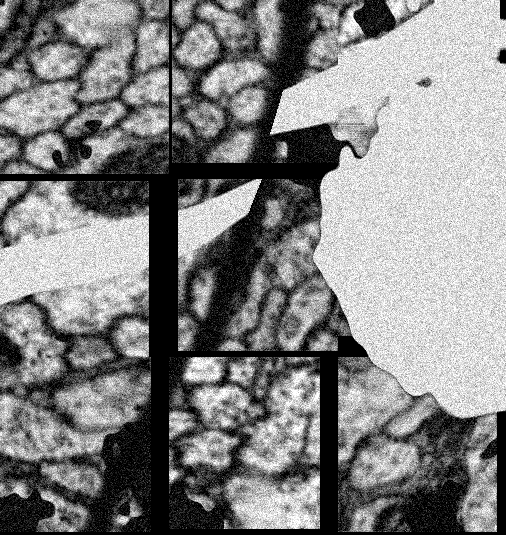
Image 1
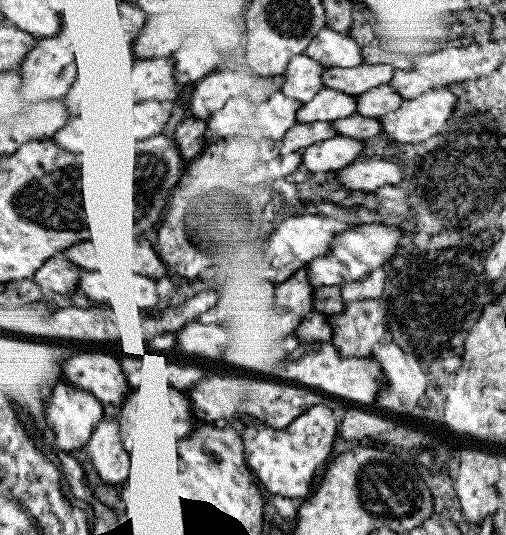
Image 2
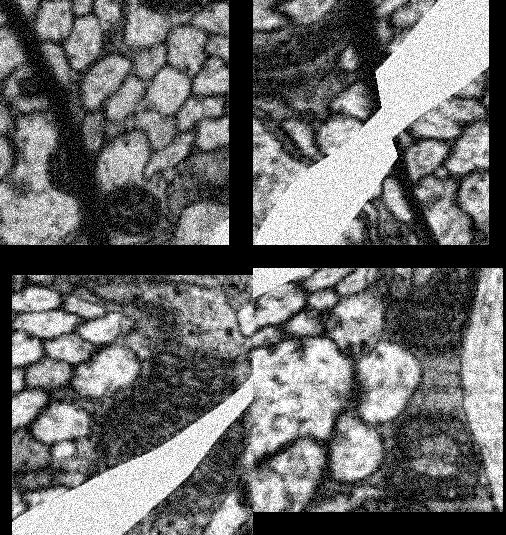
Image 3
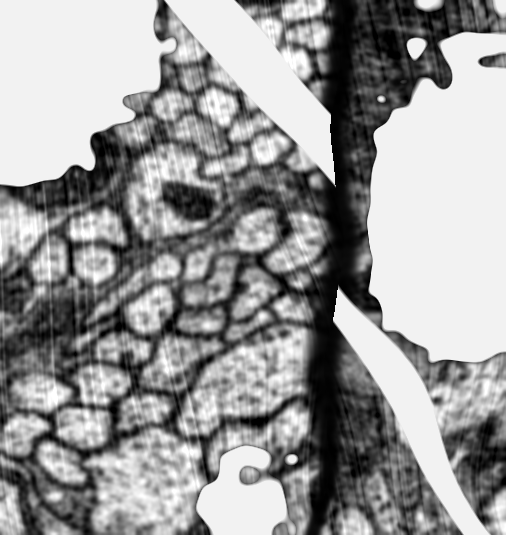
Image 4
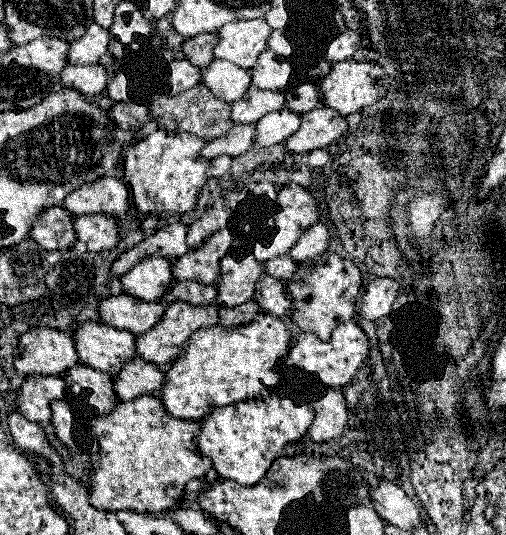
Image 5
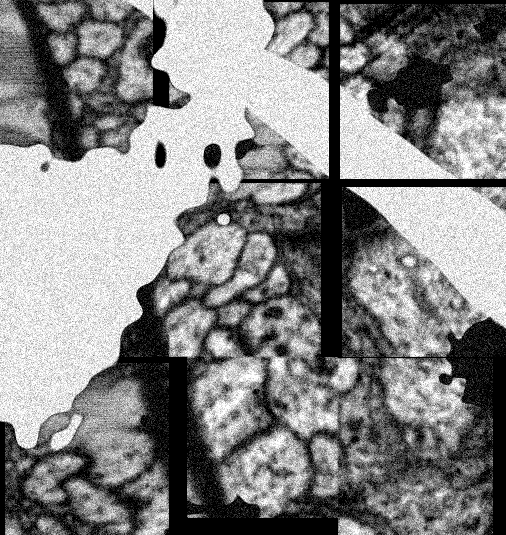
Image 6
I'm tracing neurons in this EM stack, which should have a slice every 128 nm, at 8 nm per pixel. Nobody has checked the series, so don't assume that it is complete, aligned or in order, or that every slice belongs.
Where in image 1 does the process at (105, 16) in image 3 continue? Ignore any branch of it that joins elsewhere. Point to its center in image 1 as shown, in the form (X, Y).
(226, 24)

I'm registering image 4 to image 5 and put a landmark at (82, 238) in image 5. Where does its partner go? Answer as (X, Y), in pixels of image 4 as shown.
(65, 267)

